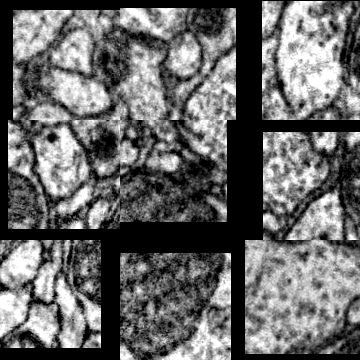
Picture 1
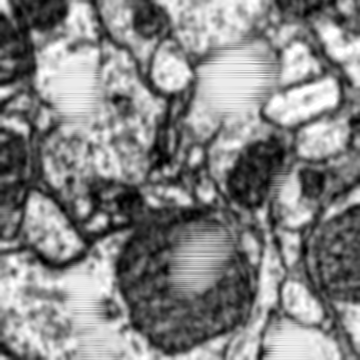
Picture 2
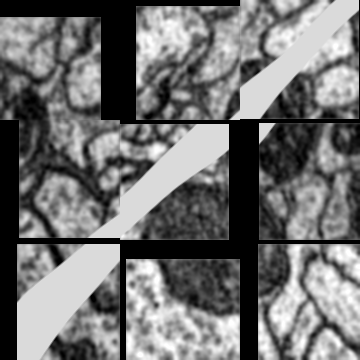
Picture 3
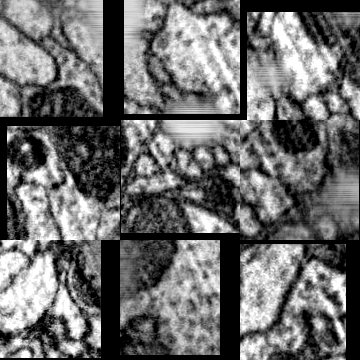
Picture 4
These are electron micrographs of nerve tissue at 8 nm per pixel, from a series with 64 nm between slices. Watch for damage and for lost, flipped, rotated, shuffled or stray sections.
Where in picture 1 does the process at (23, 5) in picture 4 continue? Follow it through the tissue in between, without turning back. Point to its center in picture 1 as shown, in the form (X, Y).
(74, 52)

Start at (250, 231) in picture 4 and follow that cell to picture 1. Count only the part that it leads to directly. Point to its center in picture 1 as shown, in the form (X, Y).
(267, 222)

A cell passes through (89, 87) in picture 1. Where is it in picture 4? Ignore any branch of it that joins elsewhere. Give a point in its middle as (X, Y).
(3, 50)

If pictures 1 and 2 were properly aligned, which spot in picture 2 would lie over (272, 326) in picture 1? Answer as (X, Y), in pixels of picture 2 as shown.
(66, 338)

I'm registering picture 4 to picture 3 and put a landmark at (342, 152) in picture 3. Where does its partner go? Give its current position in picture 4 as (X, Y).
(39, 173)

